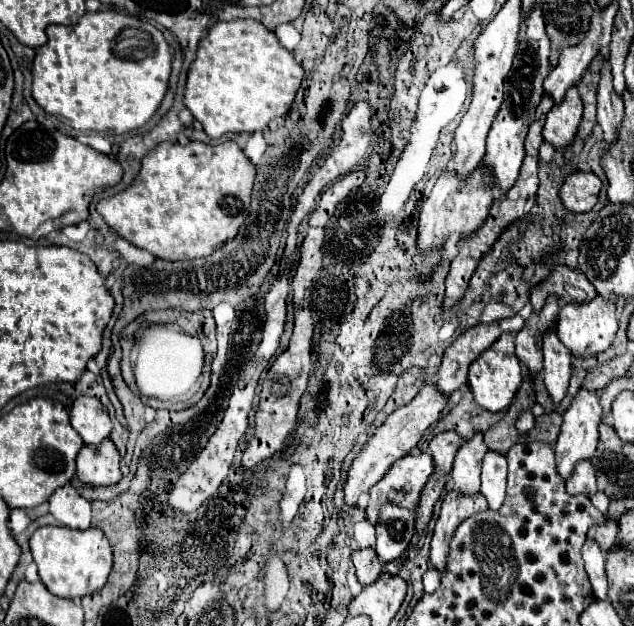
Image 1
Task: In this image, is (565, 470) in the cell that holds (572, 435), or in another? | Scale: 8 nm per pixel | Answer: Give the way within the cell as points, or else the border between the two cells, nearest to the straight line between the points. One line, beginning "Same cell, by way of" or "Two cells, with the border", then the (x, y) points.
Same cell, by way of (573, 454)

